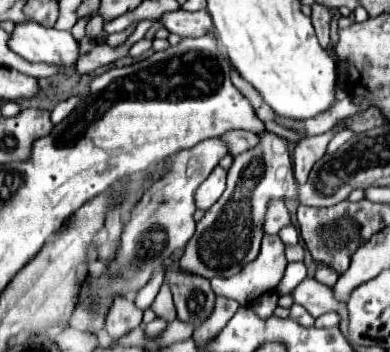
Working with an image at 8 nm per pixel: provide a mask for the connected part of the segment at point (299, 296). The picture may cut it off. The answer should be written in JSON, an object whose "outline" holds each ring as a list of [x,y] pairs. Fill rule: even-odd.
{"outline":[[[306,276],[292,292],[292,298],[294,298],[294,304],[300,304],[304,306],[314,318],[326,314],[326,312],[332,312],[336,310],[340,316],[342,316],[342,322],[340,322],[340,330],[342,334],[346,336],[346,304],[340,304],[340,302],[334,302],[334,296],[330,294],[330,288],[316,282],[314,278]]]}

